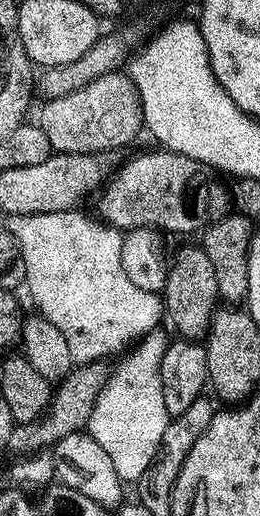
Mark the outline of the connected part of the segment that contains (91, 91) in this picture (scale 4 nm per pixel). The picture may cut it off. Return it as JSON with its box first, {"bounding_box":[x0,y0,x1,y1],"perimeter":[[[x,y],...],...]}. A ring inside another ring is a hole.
{"bounding_box":[36,72,143,154],"perimeter":[[[126,72],[101,74],[76,92],[41,103],[36,124],[47,137],[51,151],[60,154],[95,154],[122,146],[143,129],[138,89]]]}

